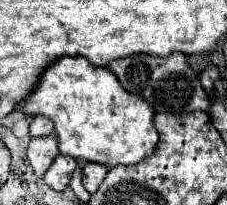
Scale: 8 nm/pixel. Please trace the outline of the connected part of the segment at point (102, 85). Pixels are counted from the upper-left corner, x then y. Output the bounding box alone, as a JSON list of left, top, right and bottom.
[17,57,157,167]

